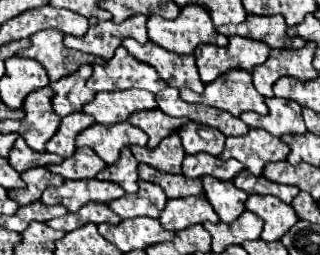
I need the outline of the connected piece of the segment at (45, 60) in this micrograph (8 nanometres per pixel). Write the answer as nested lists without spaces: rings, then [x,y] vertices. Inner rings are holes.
[[[54,28],[42,30],[34,34],[30,40],[32,40],[32,46],[28,50],[20,50],[18,56],[38,60],[46,68],[52,82],[76,72],[82,64],[102,64],[104,62],[100,56],[66,48],[62,44],[62,32]]]

